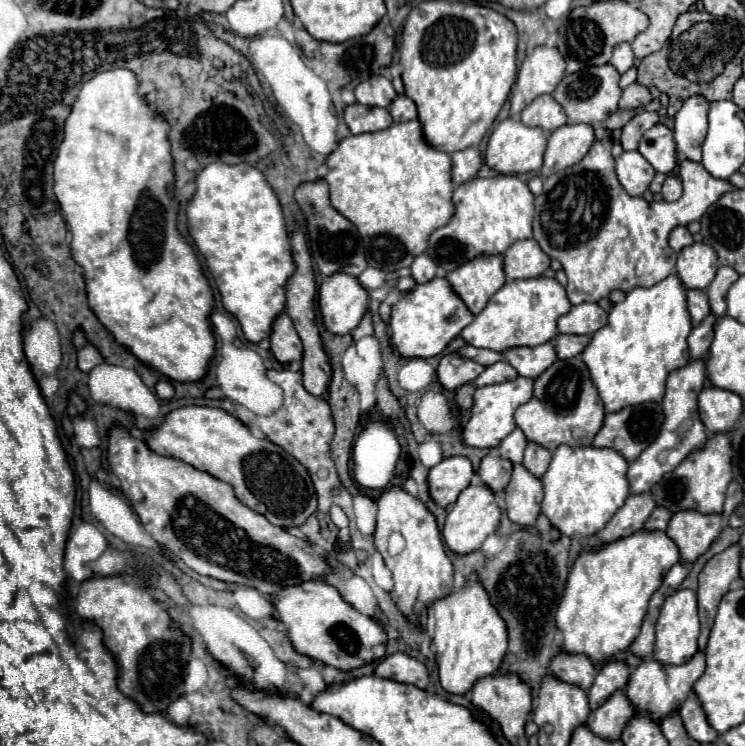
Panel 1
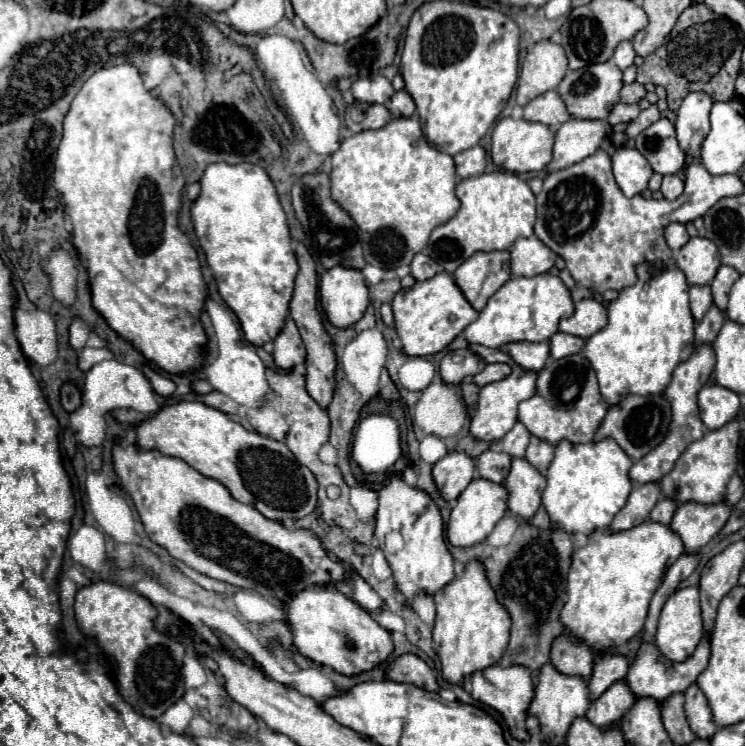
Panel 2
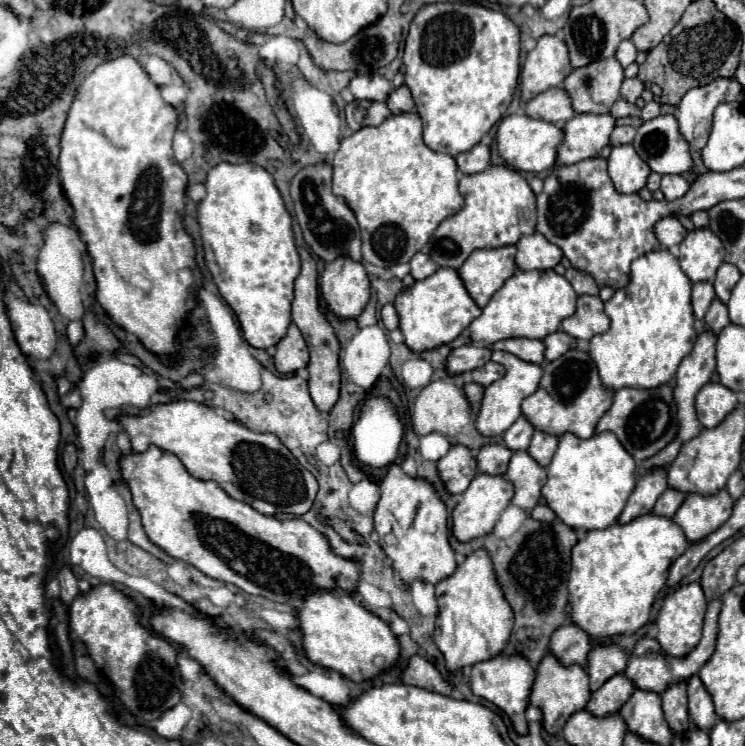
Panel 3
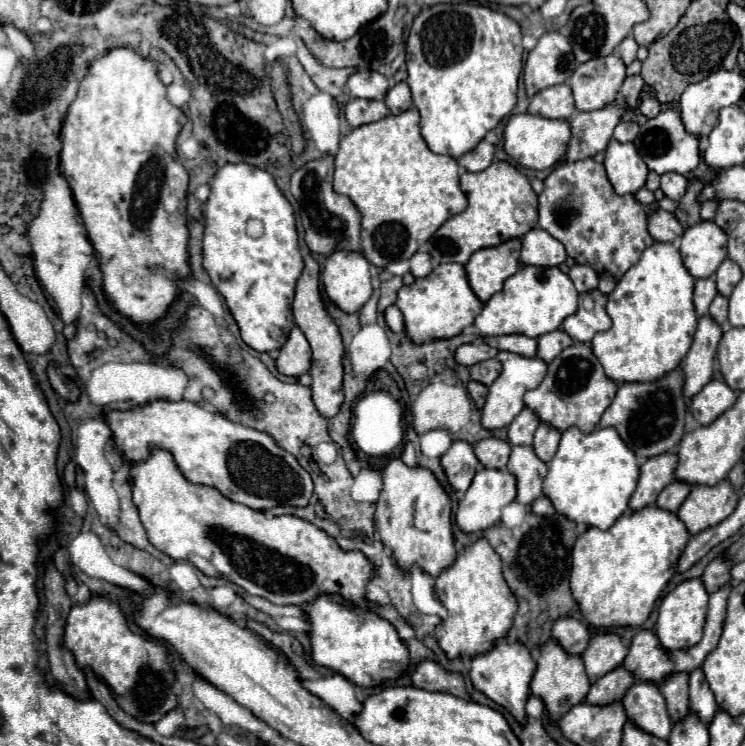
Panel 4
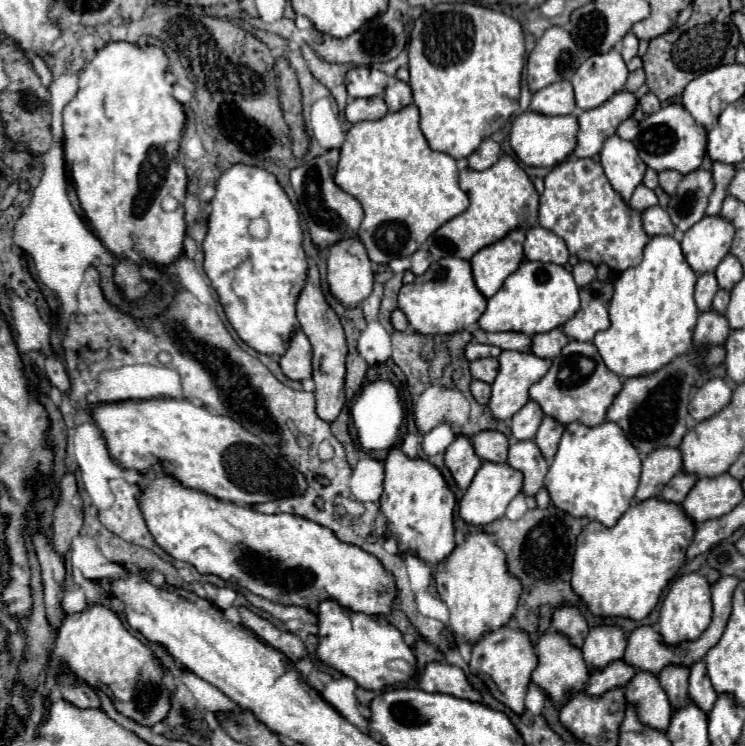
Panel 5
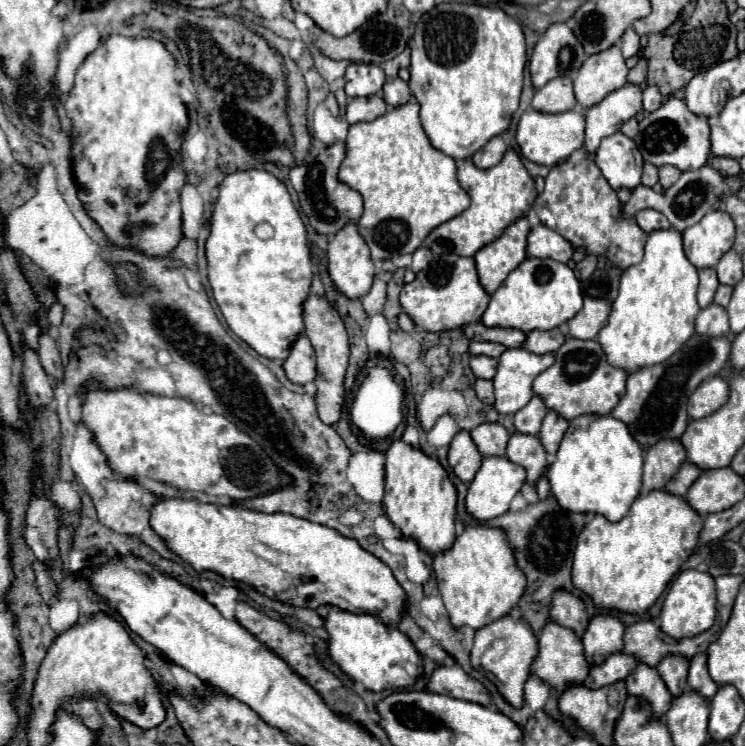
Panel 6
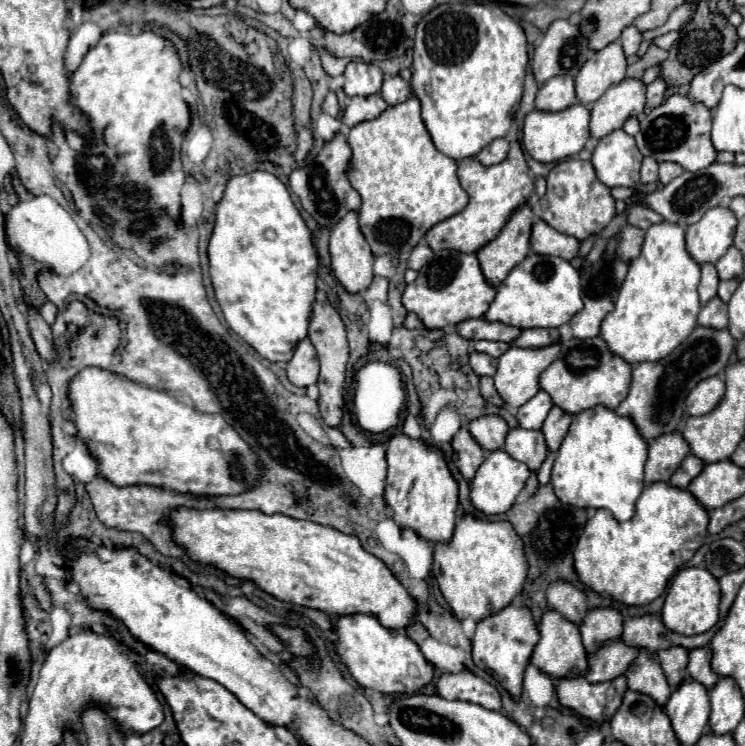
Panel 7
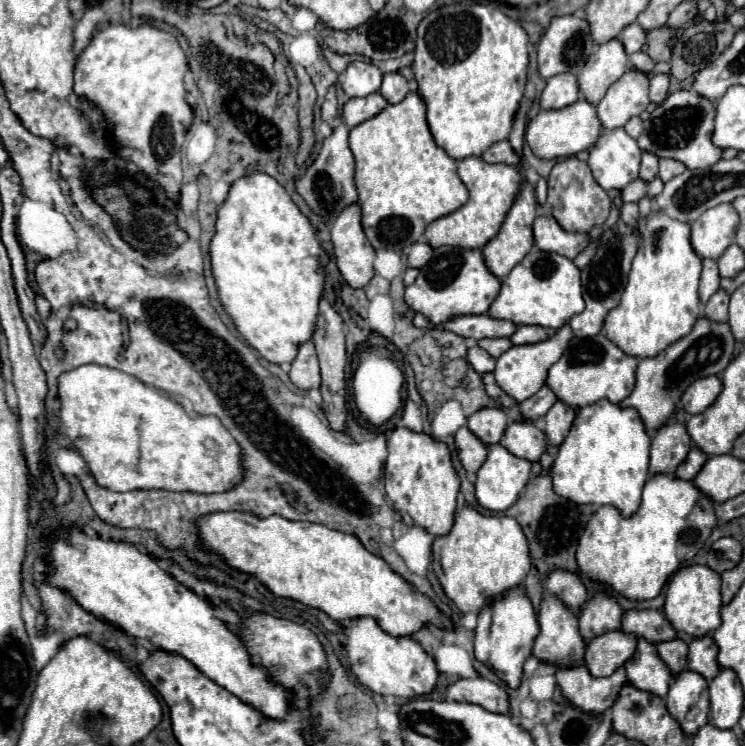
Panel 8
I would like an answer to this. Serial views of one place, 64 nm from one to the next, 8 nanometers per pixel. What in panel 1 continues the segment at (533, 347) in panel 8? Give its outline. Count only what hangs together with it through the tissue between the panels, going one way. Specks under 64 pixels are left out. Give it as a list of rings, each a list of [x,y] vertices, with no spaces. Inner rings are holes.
[[[464,346],[464,348],[460,350],[460,354],[468,356],[470,360],[476,360],[476,362],[480,362],[480,364],[484,364],[484,366],[490,366],[492,362],[504,360],[502,352],[494,352],[494,350],[486,350],[486,348],[476,348],[476,346]],[[518,376],[516,380],[506,380],[502,384],[476,388],[472,416],[470,416],[468,424],[464,426],[464,442],[468,446],[478,446],[478,448],[498,446],[500,440],[504,440],[504,436],[508,436],[516,428],[514,412],[520,404],[524,404],[524,400],[532,398],[532,384],[534,384],[532,378]]]

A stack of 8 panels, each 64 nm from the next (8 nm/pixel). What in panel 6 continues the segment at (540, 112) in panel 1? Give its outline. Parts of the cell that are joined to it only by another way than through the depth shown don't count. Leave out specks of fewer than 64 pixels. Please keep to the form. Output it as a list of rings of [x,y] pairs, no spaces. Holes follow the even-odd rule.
[[[558,76],[550,80],[546,86],[538,88],[532,100],[532,108],[538,112],[568,112],[576,106],[576,98],[572,92],[572,80],[568,76]]]

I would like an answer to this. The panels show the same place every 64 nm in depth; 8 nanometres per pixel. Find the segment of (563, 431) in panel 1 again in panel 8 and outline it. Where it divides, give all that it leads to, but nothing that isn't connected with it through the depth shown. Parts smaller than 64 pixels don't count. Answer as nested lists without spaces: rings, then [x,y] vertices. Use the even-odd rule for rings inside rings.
[[[596,334],[592,338],[572,338],[562,358],[550,366],[546,384],[554,390],[558,400],[582,408],[596,400],[608,398],[614,404],[620,404],[634,388],[636,382],[636,364],[638,358],[628,356],[616,344],[612,344],[606,334]]]

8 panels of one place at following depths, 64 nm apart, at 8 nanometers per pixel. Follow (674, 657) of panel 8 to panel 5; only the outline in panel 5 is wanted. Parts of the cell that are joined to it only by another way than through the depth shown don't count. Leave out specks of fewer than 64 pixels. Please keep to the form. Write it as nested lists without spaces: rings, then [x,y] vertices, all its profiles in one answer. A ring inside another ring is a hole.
[[[668,664],[658,672],[658,680],[668,694],[672,708],[688,700],[688,674],[690,670],[686,666],[676,666],[676,664]]]

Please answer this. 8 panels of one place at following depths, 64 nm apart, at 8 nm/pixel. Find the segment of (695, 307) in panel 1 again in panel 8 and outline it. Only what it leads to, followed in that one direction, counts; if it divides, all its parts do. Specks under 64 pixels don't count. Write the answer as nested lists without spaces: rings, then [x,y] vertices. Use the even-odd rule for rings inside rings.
[[[706,258],[704,260],[704,270],[700,278],[700,302],[706,304],[708,298],[720,288],[720,274],[718,274],[718,264],[716,260]]]

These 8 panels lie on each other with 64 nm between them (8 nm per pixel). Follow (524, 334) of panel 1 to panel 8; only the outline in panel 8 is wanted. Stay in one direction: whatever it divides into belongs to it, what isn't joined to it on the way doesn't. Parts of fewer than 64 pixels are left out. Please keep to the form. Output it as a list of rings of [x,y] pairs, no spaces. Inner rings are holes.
[[[534,246],[524,256],[524,260],[514,266],[512,272],[502,280],[502,290],[492,302],[488,314],[512,320],[514,324],[540,324],[544,328],[560,328],[582,310],[584,298],[580,286],[580,270],[576,264],[566,256],[544,252]]]

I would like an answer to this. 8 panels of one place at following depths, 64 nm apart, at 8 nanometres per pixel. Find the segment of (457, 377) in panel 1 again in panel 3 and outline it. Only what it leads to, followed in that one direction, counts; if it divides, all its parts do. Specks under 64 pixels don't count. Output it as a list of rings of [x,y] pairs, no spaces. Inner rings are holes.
[[[460,346],[456,350],[450,352],[448,356],[448,370],[452,374],[460,374],[460,372],[468,372],[468,370],[476,370],[480,366],[484,366],[492,356],[492,348],[490,346]]]

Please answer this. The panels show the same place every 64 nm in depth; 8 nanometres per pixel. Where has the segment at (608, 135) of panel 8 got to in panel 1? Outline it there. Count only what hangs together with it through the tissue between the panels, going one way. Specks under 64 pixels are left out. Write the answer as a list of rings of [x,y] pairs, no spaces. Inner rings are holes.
[[[636,150],[622,152],[616,158],[618,182],[630,196],[642,196],[648,190],[654,174],[656,174],[656,170],[652,168],[652,164]]]

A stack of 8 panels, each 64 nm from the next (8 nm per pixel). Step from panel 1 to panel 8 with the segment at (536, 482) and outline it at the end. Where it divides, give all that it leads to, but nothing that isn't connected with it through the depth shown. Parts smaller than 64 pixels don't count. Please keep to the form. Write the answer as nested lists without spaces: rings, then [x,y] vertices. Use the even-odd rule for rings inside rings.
[[[510,422],[504,436],[502,444],[516,456],[528,458],[530,462],[540,460],[542,452],[546,450],[546,434],[532,422]]]

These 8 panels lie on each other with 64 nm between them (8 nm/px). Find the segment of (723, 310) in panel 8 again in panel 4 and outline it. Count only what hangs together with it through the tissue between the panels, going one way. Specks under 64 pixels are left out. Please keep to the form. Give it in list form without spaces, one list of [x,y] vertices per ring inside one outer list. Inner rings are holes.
[[[702,316],[698,318],[698,328],[694,334],[694,344],[688,352],[688,356],[682,360],[684,374],[688,376],[688,384],[684,384],[684,392],[688,392],[688,398],[700,392],[704,384],[712,378],[712,366],[714,366],[714,352],[720,344],[724,330],[722,326],[710,318]]]

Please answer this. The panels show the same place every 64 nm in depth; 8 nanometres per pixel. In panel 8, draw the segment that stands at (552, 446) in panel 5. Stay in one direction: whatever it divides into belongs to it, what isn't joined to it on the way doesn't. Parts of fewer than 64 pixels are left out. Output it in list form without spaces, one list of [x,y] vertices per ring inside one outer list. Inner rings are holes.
[[[556,402],[548,414],[544,416],[544,424],[546,424],[546,436],[550,438],[552,446],[560,446],[564,436],[568,434],[572,422],[574,422],[574,416],[576,416],[576,410],[564,402]]]

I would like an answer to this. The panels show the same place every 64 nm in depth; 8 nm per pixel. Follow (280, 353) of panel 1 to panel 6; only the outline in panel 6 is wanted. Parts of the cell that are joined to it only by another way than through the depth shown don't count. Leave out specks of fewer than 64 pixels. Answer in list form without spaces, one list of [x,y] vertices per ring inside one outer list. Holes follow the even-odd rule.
[[[298,336],[298,340],[292,344],[290,356],[284,362],[284,370],[290,382],[294,384],[308,384],[316,378],[316,356],[312,344],[308,344],[306,336]]]

